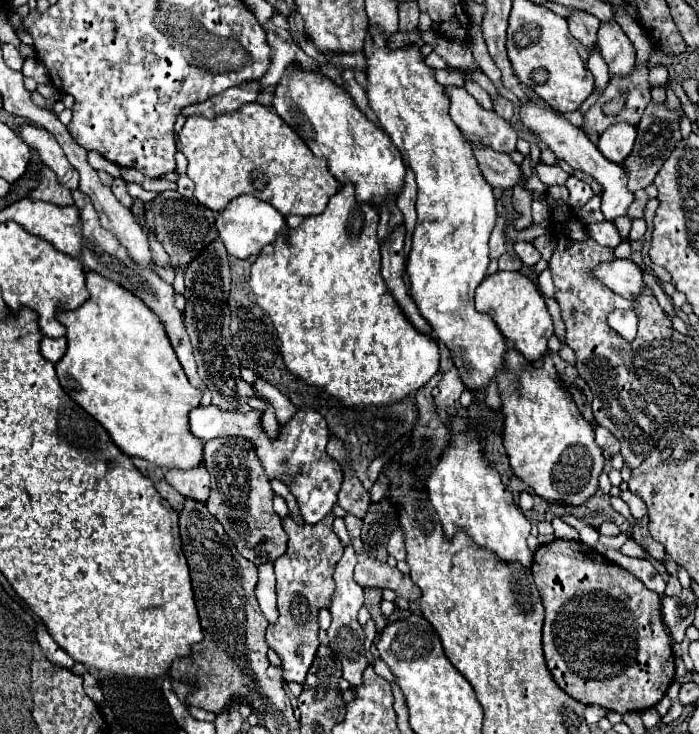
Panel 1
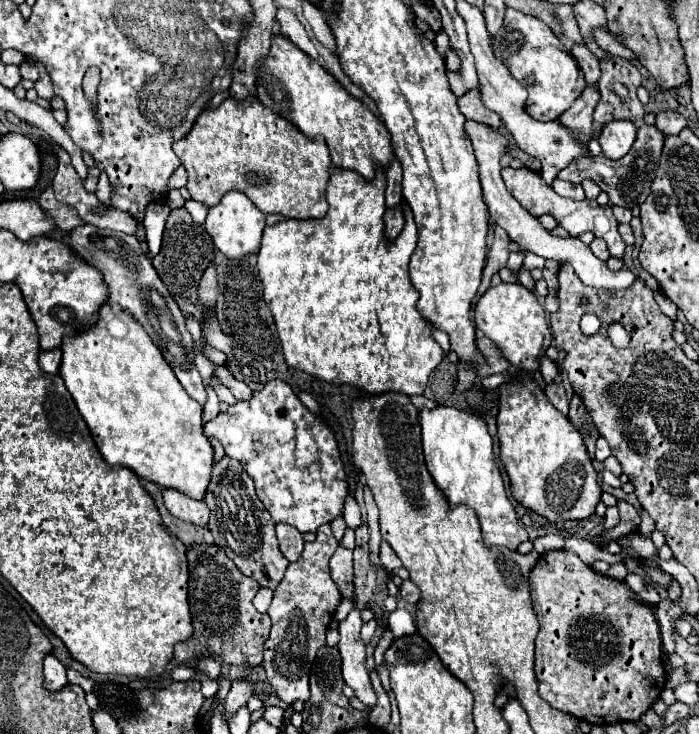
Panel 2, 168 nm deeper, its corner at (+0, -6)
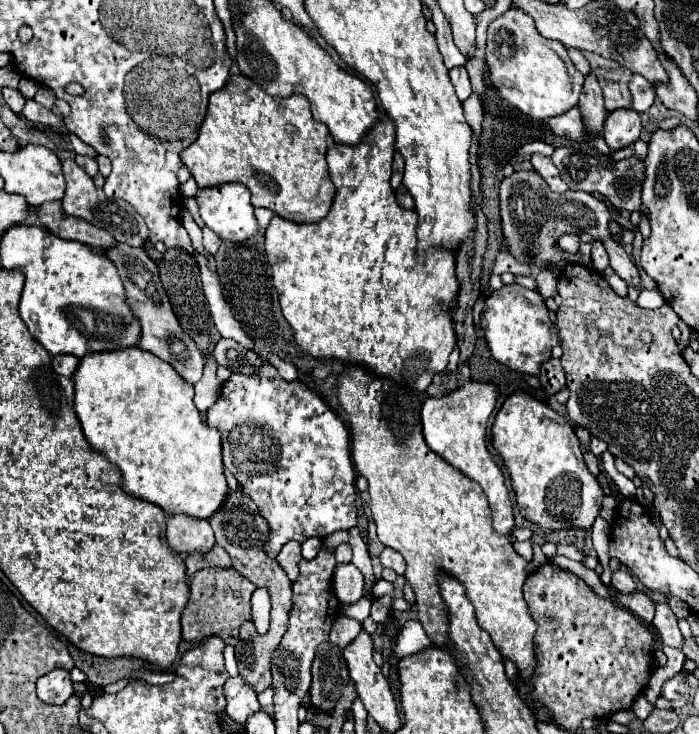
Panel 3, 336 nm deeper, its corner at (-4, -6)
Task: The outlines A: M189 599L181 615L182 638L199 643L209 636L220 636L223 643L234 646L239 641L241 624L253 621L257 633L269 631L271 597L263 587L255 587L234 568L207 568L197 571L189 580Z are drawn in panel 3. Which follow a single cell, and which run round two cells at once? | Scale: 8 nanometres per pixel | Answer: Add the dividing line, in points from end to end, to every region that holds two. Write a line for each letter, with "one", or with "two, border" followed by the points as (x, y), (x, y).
A: two, border (256, 587), (250, 595), (252, 620)

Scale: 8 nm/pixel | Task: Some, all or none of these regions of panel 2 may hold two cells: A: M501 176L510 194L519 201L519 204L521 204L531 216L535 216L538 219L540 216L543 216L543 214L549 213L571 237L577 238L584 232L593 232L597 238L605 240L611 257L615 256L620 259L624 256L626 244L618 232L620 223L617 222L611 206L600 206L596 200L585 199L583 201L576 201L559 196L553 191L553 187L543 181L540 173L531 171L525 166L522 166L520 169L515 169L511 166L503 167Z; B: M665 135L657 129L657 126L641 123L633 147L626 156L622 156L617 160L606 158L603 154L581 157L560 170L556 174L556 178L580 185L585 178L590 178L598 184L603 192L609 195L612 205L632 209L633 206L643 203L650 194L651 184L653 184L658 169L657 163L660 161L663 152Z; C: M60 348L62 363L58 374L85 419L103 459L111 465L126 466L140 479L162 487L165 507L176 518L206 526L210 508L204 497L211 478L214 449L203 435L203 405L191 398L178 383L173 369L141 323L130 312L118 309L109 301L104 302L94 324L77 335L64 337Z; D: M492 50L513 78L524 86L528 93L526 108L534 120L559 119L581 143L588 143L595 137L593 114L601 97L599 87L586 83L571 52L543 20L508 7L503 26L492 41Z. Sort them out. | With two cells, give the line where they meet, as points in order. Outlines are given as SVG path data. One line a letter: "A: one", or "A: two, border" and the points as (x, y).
A: one
B: one
C: two, border (162, 489), (174, 487), (191, 498), (203, 499)
D: two, border (588, 85), (573, 102), (559, 118)

